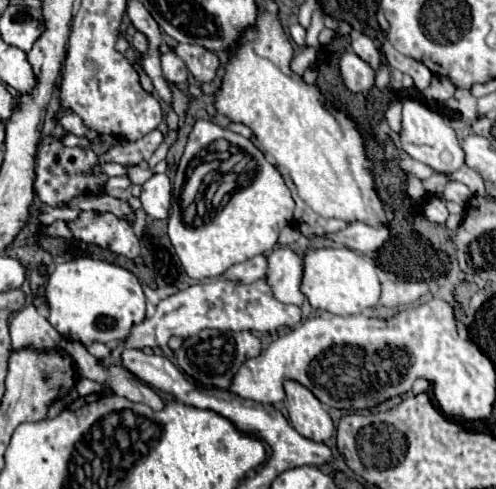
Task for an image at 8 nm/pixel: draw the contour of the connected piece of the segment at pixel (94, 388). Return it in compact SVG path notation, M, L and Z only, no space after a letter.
M80 379L80 381L76 383L76 391L78 391L78 395L90 395L90 393L100 393L100 391L102 391L104 387L106 387L106 385L94 383L94 381L90 381L90 379Z

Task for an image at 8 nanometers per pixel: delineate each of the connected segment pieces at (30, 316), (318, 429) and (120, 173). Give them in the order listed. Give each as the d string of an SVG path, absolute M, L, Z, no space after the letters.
M26 305L10 319L10 337L12 349L32 347L40 349L62 349L63 337L50 325L47 320L48 307L42 305L38 309Z
M286 381L286 407L292 427L306 439L324 443L334 435L334 423L322 409L322 403L300 383Z
M106 163L102 167L102 171L110 177L128 177L128 165L124 167L124 165L118 165L118 163Z

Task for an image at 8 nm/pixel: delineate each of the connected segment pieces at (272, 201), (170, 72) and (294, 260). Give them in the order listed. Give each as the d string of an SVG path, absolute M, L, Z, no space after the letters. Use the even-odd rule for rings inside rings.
M196 121L194 131L188 137L184 155L180 159L178 171L176 171L176 183L174 183L174 203L170 209L170 219L168 219L168 237L176 249L176 255L186 271L188 277L192 279L208 279L208 277L220 277L224 271L228 271L228 267L232 267L234 263L242 263L248 257L266 253L270 249L274 249L274 245L278 243L278 233L284 225L292 223L292 211L294 211L294 199L290 195L290 189L286 187L280 171L276 171L276 167L256 149L256 145L250 139L244 139L242 135L232 133L230 129L222 129L210 121ZM216 139L226 139L230 145L246 151L248 155L254 157L254 181L248 187L238 189L230 203L226 203L226 207L208 223L190 223L186 225L182 221L182 209L178 203L178 195L182 191L184 185L184 173L188 163L200 153L204 151L210 143L214 143Z
M174 51L162 55L162 67L164 67L164 77L174 85L184 83L188 79L188 67Z
M276 247L268 255L268 283L282 303L302 305L304 293L300 291L304 273L304 259L290 247Z

